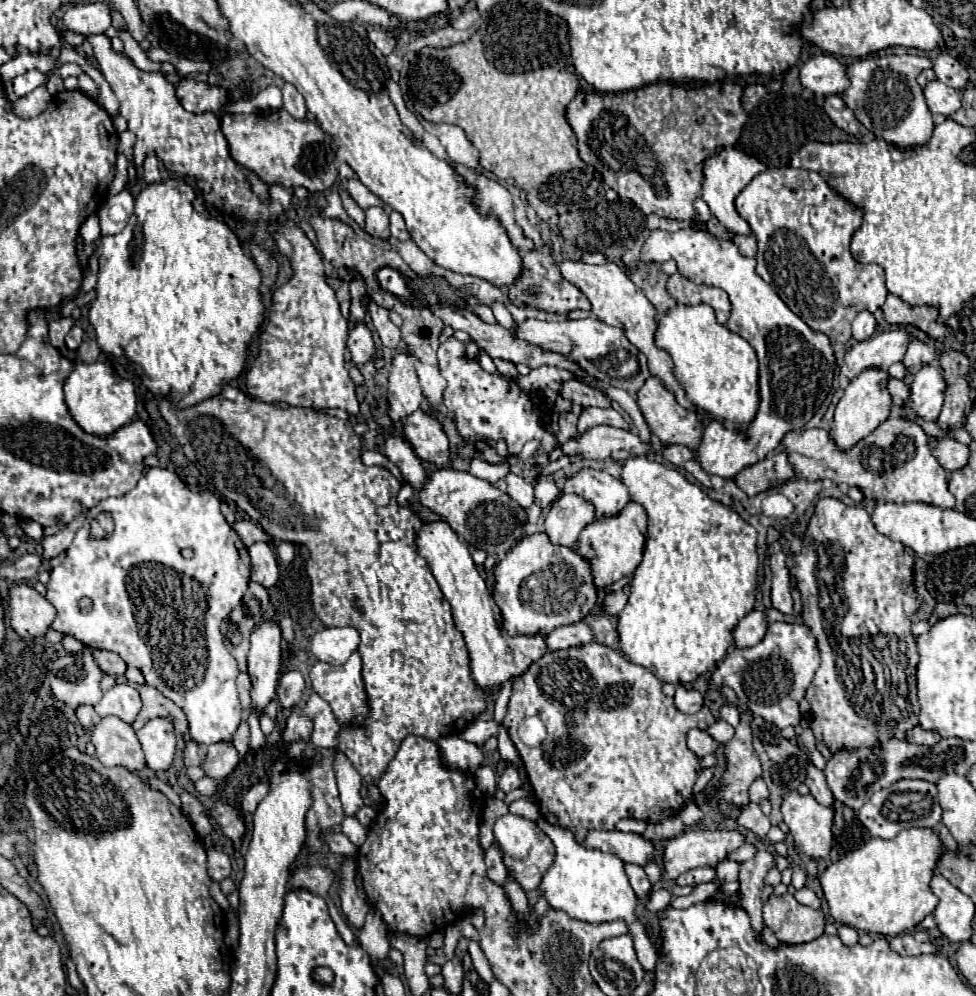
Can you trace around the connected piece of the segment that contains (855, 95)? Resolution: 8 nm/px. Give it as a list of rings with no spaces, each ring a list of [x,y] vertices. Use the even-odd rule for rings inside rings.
[[[904,54],[862,58],[846,68],[850,86],[842,94],[842,100],[848,108],[852,108],[860,124],[874,134],[874,138],[884,140],[900,150],[922,148],[928,144],[934,130],[932,112],[928,110],[922,88],[916,82],[916,76],[924,68],[932,68],[932,62],[926,56]]]

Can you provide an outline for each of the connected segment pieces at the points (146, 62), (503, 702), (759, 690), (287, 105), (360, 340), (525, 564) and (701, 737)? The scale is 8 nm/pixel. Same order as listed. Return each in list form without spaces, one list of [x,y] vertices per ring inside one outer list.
[[[111,26],[104,34],[110,38],[119,37],[126,49],[126,54],[132,59],[134,64],[141,70],[146,72],[176,72],[176,69],[170,63],[156,63],[151,61],[140,48],[139,43],[134,40],[131,34],[127,30],[122,30]]]
[[[512,680],[508,684],[504,684],[504,688],[498,692],[498,698],[496,698],[496,704],[494,704],[494,720],[496,722],[502,722],[504,716],[506,716],[506,706],[508,706],[510,690],[512,690],[510,684],[512,684]]]
[[[774,622],[768,626],[766,636],[752,648],[734,648],[720,662],[720,666],[712,672],[710,684],[712,688],[730,686],[738,700],[748,706],[748,710],[756,716],[762,716],[770,724],[778,728],[798,726],[800,710],[798,702],[802,700],[808,684],[814,678],[818,668],[818,648],[812,632],[796,622]]]
[[[284,84],[282,88],[282,96],[284,96],[284,110],[296,118],[296,120],[304,120],[306,118],[306,104],[302,94],[292,86],[292,84]]]
[[[364,322],[356,324],[350,330],[348,350],[352,352],[352,362],[354,364],[368,364],[372,360],[374,340],[372,340],[372,332],[368,330],[368,326]]]
[[[536,534],[536,536],[526,536],[520,540],[520,544],[516,544],[504,560],[500,560],[494,568],[494,590],[492,596],[500,608],[502,620],[504,620],[504,630],[510,636],[518,636],[518,634],[540,634],[546,636],[550,634],[554,628],[564,626],[564,624],[574,624],[580,622],[596,604],[596,586],[592,582],[590,576],[590,566],[586,560],[582,560],[574,550],[564,548],[564,546],[554,546],[550,544],[548,536]]]
[[[692,732],[690,738],[688,738],[688,748],[698,756],[706,756],[706,754],[712,754],[720,748],[718,742],[714,742],[710,736],[706,736],[704,732]]]

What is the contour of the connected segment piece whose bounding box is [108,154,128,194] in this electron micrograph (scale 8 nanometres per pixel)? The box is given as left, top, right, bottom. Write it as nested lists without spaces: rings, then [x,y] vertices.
[[[118,154],[118,160],[116,160],[116,176],[114,176],[114,182],[110,184],[110,194],[118,194],[124,186],[126,186],[126,180],[128,180],[128,172],[126,172],[126,158],[122,154]]]

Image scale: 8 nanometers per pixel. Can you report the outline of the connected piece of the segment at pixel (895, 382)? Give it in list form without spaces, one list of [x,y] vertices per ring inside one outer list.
[[[888,378],[886,388],[888,388],[890,396],[892,396],[894,406],[902,406],[904,400],[908,398],[908,386],[902,380],[898,380],[898,378]]]

